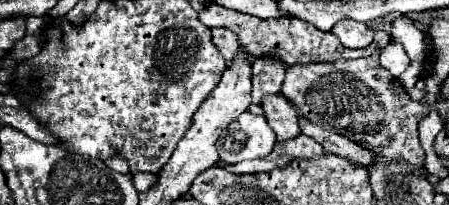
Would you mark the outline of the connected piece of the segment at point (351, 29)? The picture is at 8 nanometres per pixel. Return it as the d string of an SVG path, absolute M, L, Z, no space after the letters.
M341 20L331 30L345 48L365 48L373 42L373 30L365 22Z

